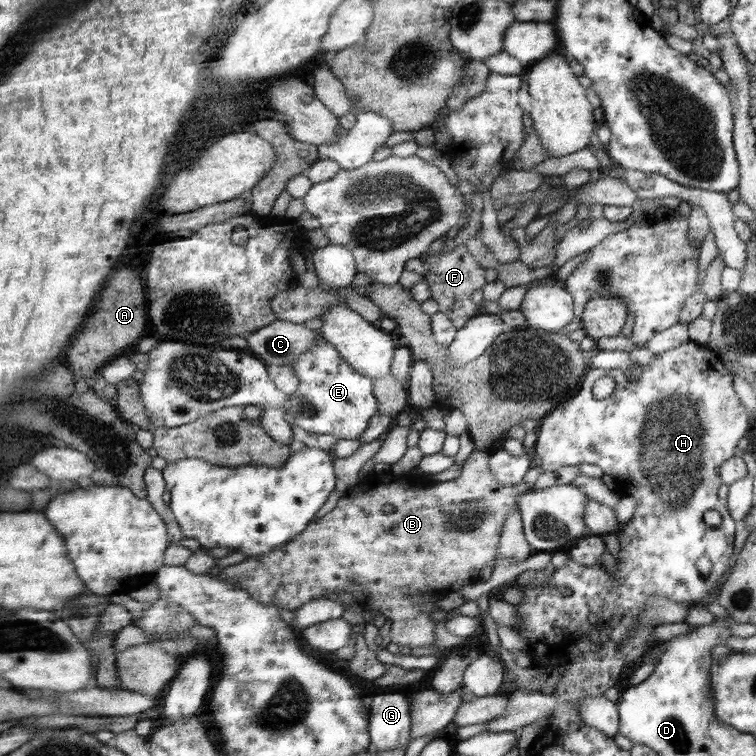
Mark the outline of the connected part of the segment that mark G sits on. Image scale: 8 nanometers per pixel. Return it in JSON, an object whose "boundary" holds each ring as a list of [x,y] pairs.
{"boundary":[[[387,690],[373,696],[370,702],[369,735],[378,751],[403,748],[412,739],[412,705],[409,698],[397,691]]]}

